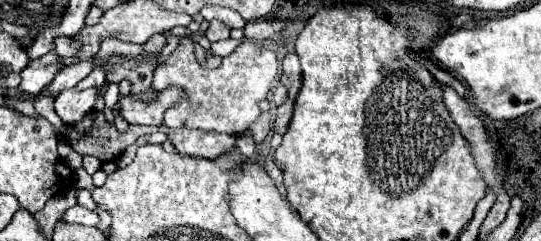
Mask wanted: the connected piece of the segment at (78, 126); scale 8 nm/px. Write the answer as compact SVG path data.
M90 112L80 122L66 126L58 136L68 142L78 154L96 156L100 162L118 158L126 146L134 144L142 134L148 134L148 126L130 126L124 134L112 128L102 112Z

